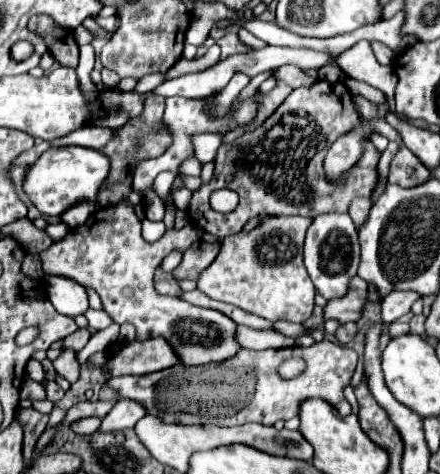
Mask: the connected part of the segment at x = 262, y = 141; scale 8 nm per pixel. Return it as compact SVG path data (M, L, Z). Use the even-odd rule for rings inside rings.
M319 79L311 87L295 89L263 125L243 133L237 141L231 143L227 153L217 153L213 179L193 191L187 207L189 221L199 225L205 233L223 239L227 235L239 233L243 225L254 217L315 217L333 209L347 211L351 199L369 197L373 193L377 183L375 169L379 153L371 143L367 143L363 159L351 169L343 187L335 187L327 181L323 173L323 157L327 153L327 145L331 145L335 137L351 131L357 123L359 113L351 93L343 83L329 83ZM227 173L235 173L231 183L225 181ZM223 185L231 187L239 195L239 205L231 213L215 213L209 207L209 195Z

